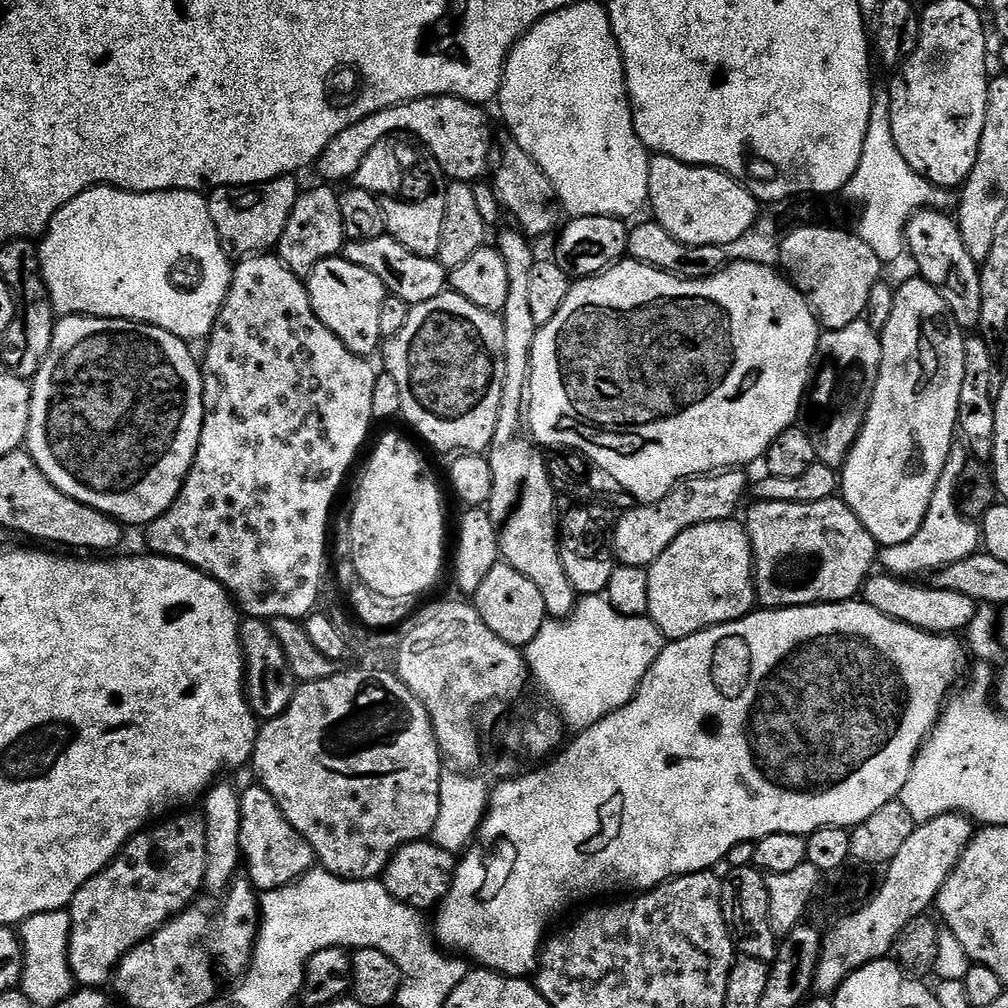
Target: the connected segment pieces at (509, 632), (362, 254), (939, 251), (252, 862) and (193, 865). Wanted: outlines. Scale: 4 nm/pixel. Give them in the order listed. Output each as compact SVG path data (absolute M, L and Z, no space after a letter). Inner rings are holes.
M498 562L490 574L486 574L482 586L478 586L474 594L474 603L482 622L486 622L502 642L510 642L510 646L521 650L534 642L538 630L542 630L545 620L549 619L546 602L542 602L542 594L538 594L534 582L530 582L526 574L518 574L514 566L503 562Z
M387 234L370 238L370 242L348 240L344 245L342 256L343 259L354 262L354 266L362 266L362 270L370 270L370 274L375 274L391 295L402 298L402 302L410 306L430 302L430 298L438 298L446 290L449 269L443 268L437 259L422 258L406 250L402 242Z
M921 210L908 220L908 225L904 231L904 243L907 255L912 255L912 260L916 263L919 279L925 280L930 286L942 294L946 302L948 312L961 330L976 330L980 326L980 315L982 314L982 286L980 285L980 268L970 254L966 254L966 242L962 242L960 225L955 219L948 217L949 213L944 210Z
M259 786L243 789L240 806L242 808L240 855L246 869L246 879L251 882L257 893L263 894L293 884L301 876L312 871L317 858L312 853L311 846L304 841L302 834L298 834L298 830L290 826L290 822L286 822L278 802L270 798L268 791Z
M184 814L173 815L168 818L173 820L160 822L165 824L157 823L137 832L112 863L87 880L74 894L70 905L72 929L68 943L68 965L77 985L96 990L104 986L100 984L107 980L109 983L120 961L131 948L137 948L177 912L183 912L195 901L192 899L202 892L206 874L206 826L199 815L180 815Z

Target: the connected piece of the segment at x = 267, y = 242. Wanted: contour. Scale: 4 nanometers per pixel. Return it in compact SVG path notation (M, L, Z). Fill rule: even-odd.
M281 178L247 188L217 188L207 197L214 230L218 230L220 245L230 258L247 258L268 254L279 245L282 230L290 222L290 210L298 195L295 179Z

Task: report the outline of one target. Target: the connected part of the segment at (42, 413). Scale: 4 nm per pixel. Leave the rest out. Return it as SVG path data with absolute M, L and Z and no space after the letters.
M65 316L57 319L56 329L50 342L50 350L37 370L31 377L30 387L32 401L30 402L30 422L28 423L28 438L26 450L34 458L38 470L50 478L50 482L62 494L98 510L102 514L112 516L121 525L140 524L147 526L153 520L167 512L168 507L180 495L180 487L192 468L196 451L202 438L204 425L204 378L198 361L190 354L187 343L179 340L161 328L152 324L140 324L137 320L106 320L102 316Z

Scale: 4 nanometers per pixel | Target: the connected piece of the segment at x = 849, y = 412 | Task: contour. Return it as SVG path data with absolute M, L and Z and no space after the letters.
M861 318L842 326L842 330L825 331L820 337L812 365L808 371L808 385L800 404L798 426L814 446L817 461L839 469L852 449L864 414L876 388L878 370L882 366L880 333Z

